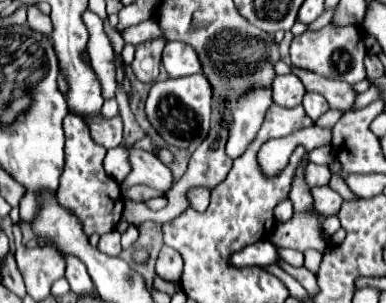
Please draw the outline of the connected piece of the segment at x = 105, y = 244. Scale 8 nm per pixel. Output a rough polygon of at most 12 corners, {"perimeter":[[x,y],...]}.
{"perimeter":[[117,229],[101,235],[99,251],[111,257],[121,253]]}

